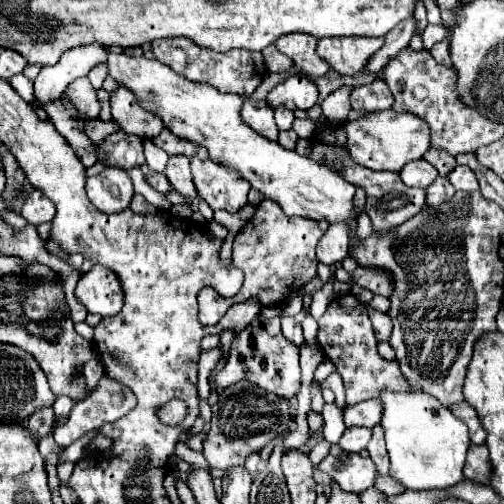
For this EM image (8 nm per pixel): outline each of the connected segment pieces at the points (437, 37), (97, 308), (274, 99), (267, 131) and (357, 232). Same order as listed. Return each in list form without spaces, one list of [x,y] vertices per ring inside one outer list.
[[[428,25],[424,31],[422,31],[422,41],[424,41],[424,49],[430,51],[434,43],[442,41],[446,37],[446,29],[442,25]]]
[[[94,265],[84,273],[76,285],[76,299],[88,313],[112,317],[122,309],[122,289],[116,275],[100,265]]]
[[[288,77],[268,93],[268,103],[272,107],[284,105],[284,101],[294,101],[298,109],[310,109],[318,101],[318,89],[306,77]]]
[[[246,99],[240,115],[246,121],[246,125],[250,125],[256,133],[264,135],[270,141],[278,139],[278,127],[274,123],[274,111],[266,101]]]
[[[360,215],[358,219],[356,219],[356,227],[354,227],[354,237],[358,239],[358,241],[362,241],[362,239],[366,239],[366,237],[370,237],[374,233],[374,229],[372,229],[372,223],[370,223],[370,219],[368,219],[368,215]]]

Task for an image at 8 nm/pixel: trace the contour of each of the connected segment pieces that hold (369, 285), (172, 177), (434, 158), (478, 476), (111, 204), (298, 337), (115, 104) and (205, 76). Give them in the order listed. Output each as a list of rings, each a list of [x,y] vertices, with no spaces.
[[[356,267],[352,273],[352,281],[362,285],[364,289],[370,289],[374,295],[384,295],[390,297],[394,291],[394,277],[386,273],[386,269],[362,269]]]
[[[170,157],[164,175],[168,177],[174,191],[178,191],[186,201],[196,201],[198,191],[194,189],[194,179],[190,177],[190,159],[188,157]]]
[[[428,149],[424,159],[426,159],[428,163],[432,163],[432,165],[438,169],[440,177],[442,177],[442,175],[444,175],[444,177],[448,177],[448,173],[456,167],[456,159],[454,159],[452,155],[448,155],[448,153],[444,153],[444,151],[440,151],[440,149]]]
[[[470,445],[464,477],[478,483],[484,483],[490,479],[490,461],[488,461],[486,445]]]
[[[106,167],[102,173],[86,181],[88,199],[104,213],[120,213],[128,209],[134,189],[130,175],[120,167]]]
[[[282,317],[282,333],[288,341],[294,341],[294,345],[298,345],[298,347],[304,343],[302,327],[294,317]]]
[[[118,87],[118,91],[110,95],[110,103],[112,103],[112,119],[120,125],[124,133],[152,139],[164,129],[156,115],[144,111],[134,101],[134,95],[130,89]]]
[[[182,37],[152,41],[152,53],[154,53],[154,59],[162,61],[164,65],[170,65],[170,69],[174,69],[174,73],[178,73],[190,81],[196,81],[196,83],[208,83],[208,85],[216,87],[220,93],[250,95],[260,85],[260,81],[266,73],[262,53],[250,53],[244,49],[232,49],[228,53],[212,53]]]

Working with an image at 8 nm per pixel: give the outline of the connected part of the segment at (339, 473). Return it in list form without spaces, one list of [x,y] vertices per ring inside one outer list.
[[[332,445],[330,455],[318,465],[318,469],[330,473],[332,479],[334,479],[344,491],[350,491],[350,493],[362,493],[362,491],[366,491],[368,487],[374,485],[374,479],[376,479],[376,465],[374,465],[374,461],[372,461],[370,457],[362,457],[360,453],[342,451],[338,445]]]

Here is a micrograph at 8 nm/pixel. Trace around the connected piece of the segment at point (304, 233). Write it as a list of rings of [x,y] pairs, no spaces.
[[[264,199],[258,205],[254,217],[240,229],[234,239],[232,263],[244,271],[244,285],[232,299],[236,299],[236,303],[258,299],[262,307],[284,305],[300,285],[306,285],[316,277],[318,259],[314,249],[320,237],[322,229],[316,221],[306,217],[288,217],[274,201]]]

